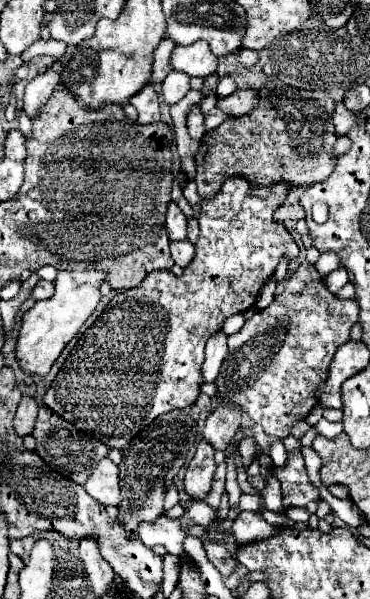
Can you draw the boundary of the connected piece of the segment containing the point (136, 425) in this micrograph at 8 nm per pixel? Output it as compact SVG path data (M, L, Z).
M238 174L226 178L214 196L202 196L196 258L186 266L184 276L176 278L172 272L158 270L148 274L140 286L116 292L102 314L96 312L64 348L64 364L50 384L44 404L62 418L74 422L78 430L114 448L124 448L130 438L134 438L134 434L138 434L142 426L148 426L156 416L194 404L202 382L200 366L206 340L222 328L222 322L228 316L254 306L260 288L274 274L282 254L288 258L300 254L298 244L292 240L286 226L274 220L274 212L286 202L290 190L292 186L288 182L256 186Z

